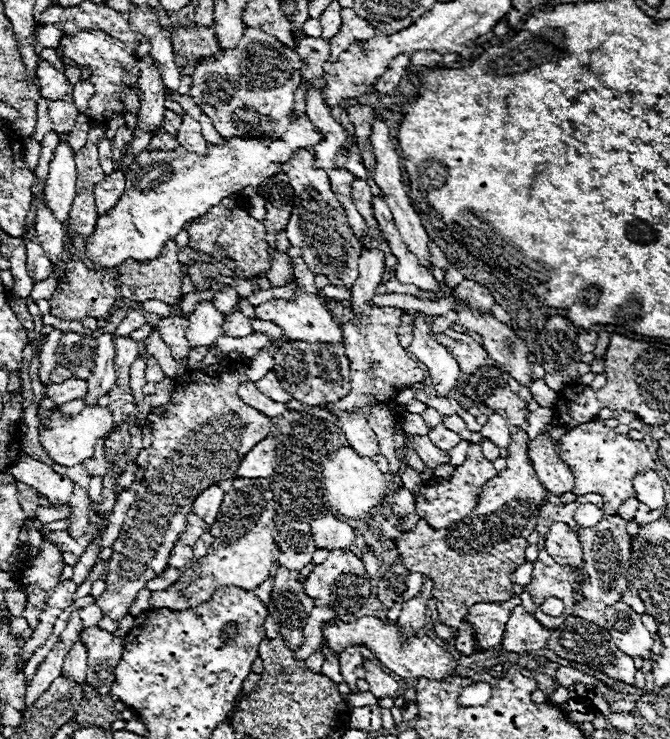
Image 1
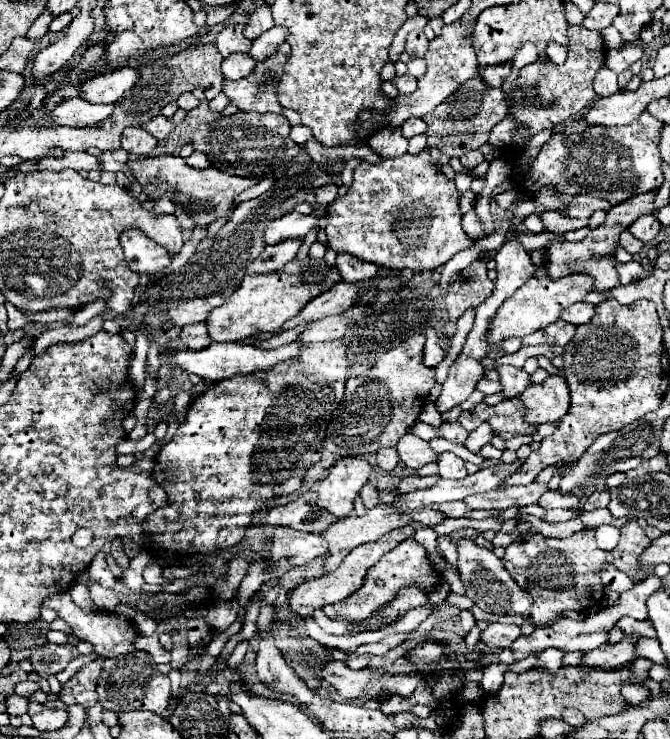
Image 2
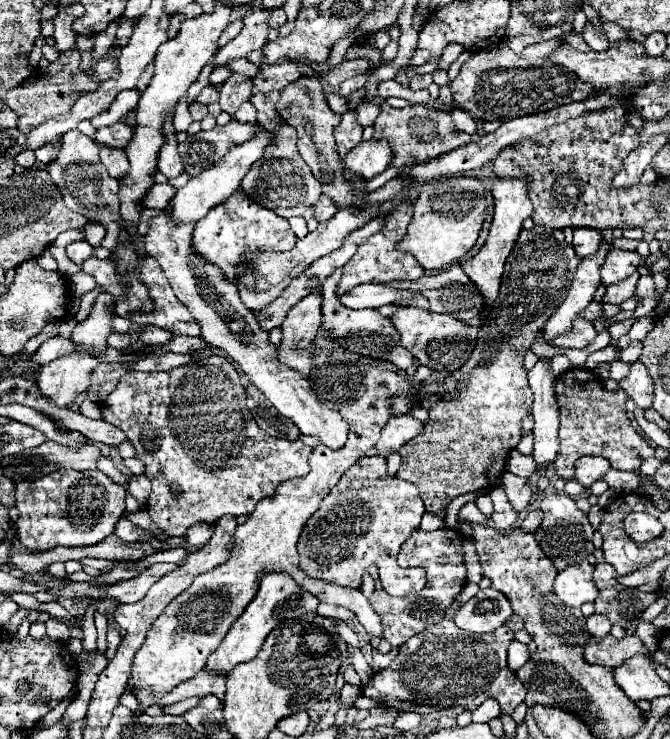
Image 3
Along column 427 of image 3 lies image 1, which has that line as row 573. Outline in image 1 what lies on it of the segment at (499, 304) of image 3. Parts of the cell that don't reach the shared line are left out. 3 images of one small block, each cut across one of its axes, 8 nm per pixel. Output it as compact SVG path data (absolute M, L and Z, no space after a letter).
M524 430L512 434L508 452L508 468L482 488L478 508L474 508L470 516L452 524L448 530L436 532L438 540L434 540L434 530L424 520L396 538L396 550L406 570L420 572L434 580L434 600L440 622L454 630L454 638L448 640L452 646L456 644L456 632L470 604L484 600L506 602L514 596L510 574L526 562L524 550L528 548L528 536L536 526L542 500L548 500L546 488L538 480L528 458L528 434Z

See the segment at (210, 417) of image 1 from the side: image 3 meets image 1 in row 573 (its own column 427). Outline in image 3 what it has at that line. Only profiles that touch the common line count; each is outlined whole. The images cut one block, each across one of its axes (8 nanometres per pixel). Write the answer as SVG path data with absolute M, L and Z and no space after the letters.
M386 102L380 108L380 114L374 122L374 136L372 140L386 140L392 148L392 166L398 170L398 174L404 174L408 166L428 162L430 158L438 158L440 154L446 154L448 150L454 150L462 144L470 142L470 136L466 132L460 132L450 112L444 108L428 108L424 104L412 104L406 108L390 108Z

